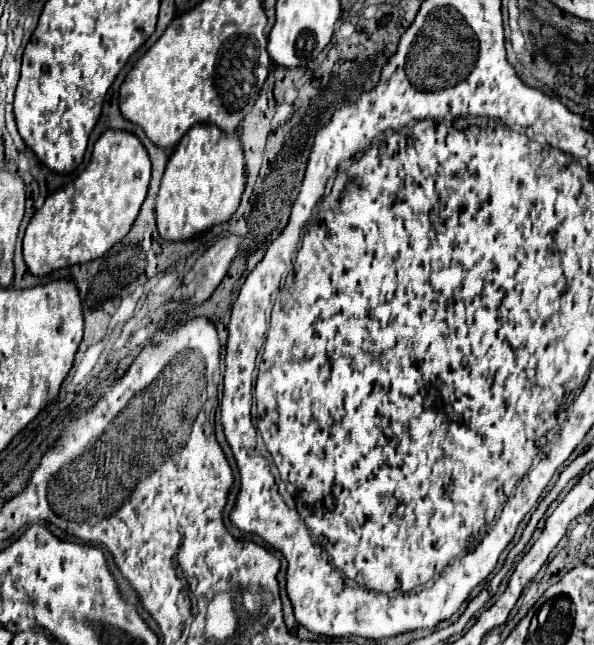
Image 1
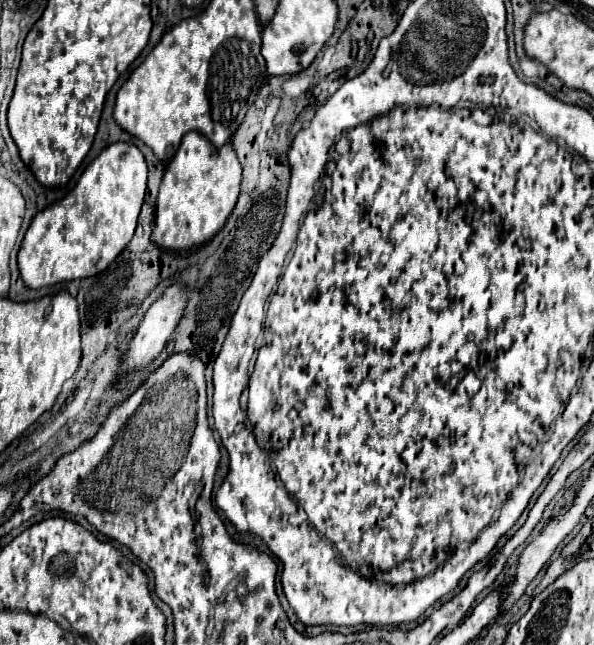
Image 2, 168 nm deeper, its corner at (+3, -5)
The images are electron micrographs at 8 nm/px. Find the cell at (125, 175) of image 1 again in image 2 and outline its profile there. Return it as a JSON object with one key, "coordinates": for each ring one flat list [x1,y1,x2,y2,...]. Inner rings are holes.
{"coordinates":[[129,143,107,145,67,197,33,217,17,255,23,283,39,289,101,273,131,241,145,187,147,165,143,153]]}

